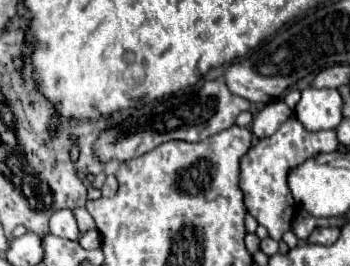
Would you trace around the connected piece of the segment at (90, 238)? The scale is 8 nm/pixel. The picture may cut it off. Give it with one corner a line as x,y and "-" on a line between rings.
96,229
86,231
84,235
80,235
78,243
80,243
84,249
98,249
98,247
102,245
102,241
100,241
100,233
98,233

